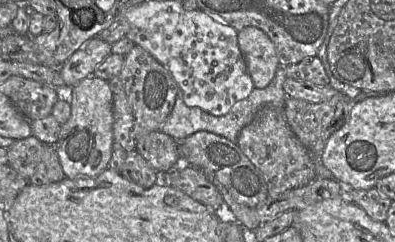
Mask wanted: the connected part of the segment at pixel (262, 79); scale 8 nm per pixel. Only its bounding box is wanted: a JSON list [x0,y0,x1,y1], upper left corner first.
[238,26,279,88]

